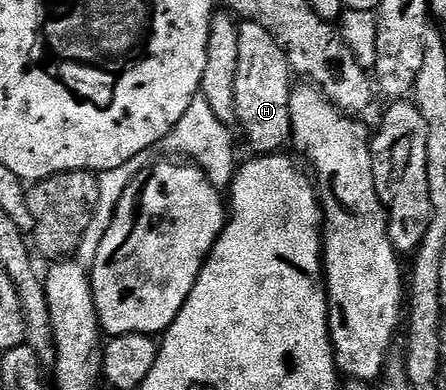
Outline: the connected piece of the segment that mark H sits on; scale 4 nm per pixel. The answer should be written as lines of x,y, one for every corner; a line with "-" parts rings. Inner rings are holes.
244,20
239,27
238,76
234,80
236,119
257,155
274,154
283,151
292,136
290,100
294,89
294,71
286,60
286,52
278,48
278,40
274,40
262,24

